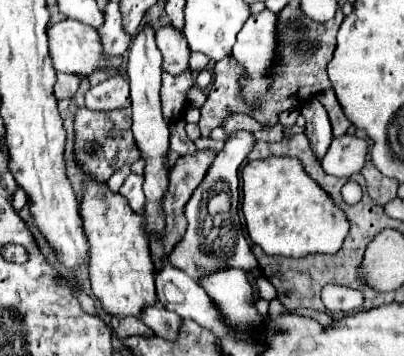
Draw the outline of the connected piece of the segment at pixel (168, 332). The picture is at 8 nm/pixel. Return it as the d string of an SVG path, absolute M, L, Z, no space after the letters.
M155 304L149 306L143 314L141 320L157 334L163 336L165 340L175 340L175 336L179 336L179 328L181 328L181 318L173 312L169 312L163 304Z

